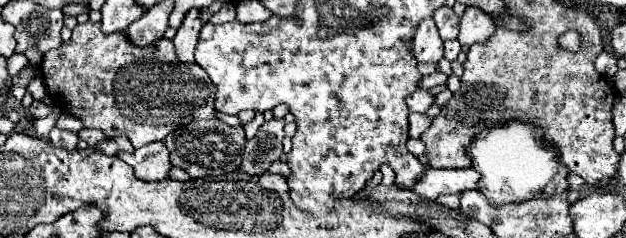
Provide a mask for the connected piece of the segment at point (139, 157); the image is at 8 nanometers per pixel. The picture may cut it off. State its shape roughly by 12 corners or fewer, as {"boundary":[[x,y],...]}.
{"boundary":[[163,142],[117,156],[139,180],[159,182],[171,162]]}

